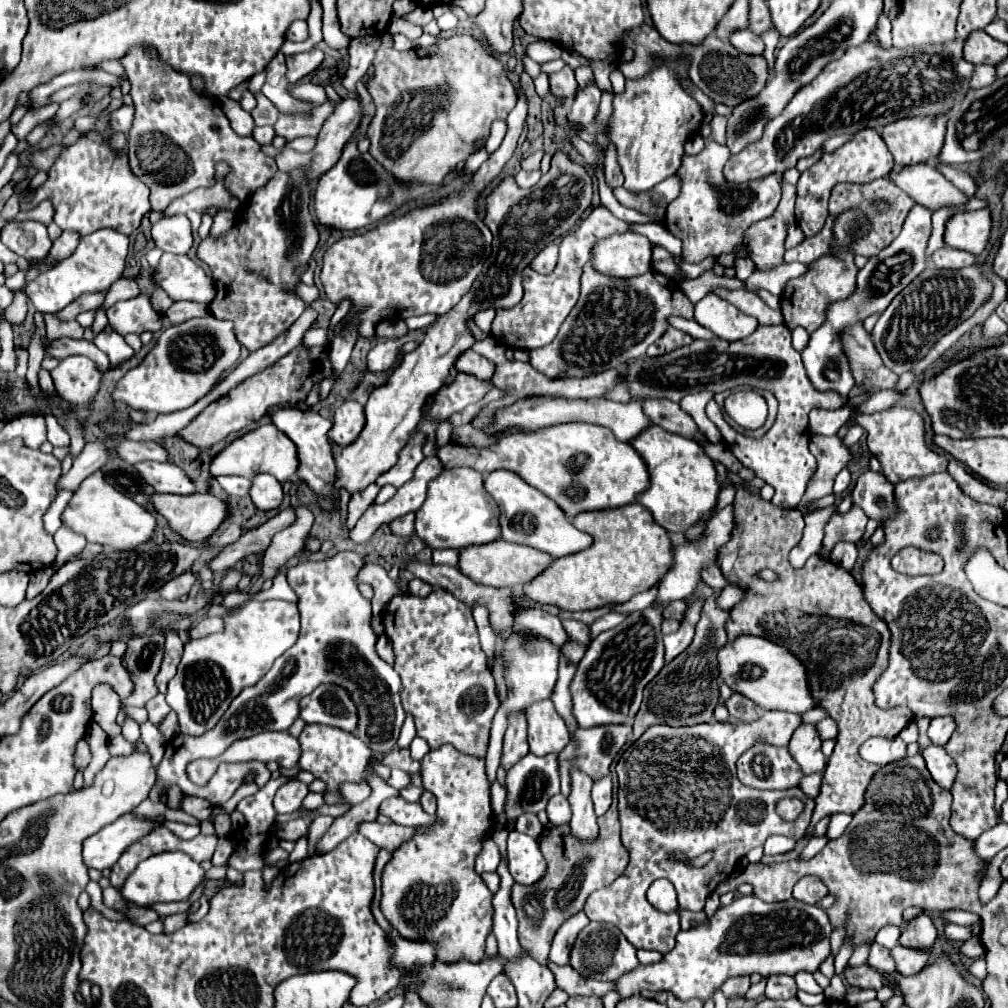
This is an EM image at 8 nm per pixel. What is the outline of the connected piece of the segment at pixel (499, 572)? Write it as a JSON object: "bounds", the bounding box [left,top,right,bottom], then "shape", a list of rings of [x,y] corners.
{"bounds":[460,540,554,588],"shape":[[[496,540],[484,546],[466,546],[460,550],[460,570],[464,570],[464,574],[468,574],[468,578],[472,578],[474,582],[494,588],[518,588],[522,584],[528,584],[552,562],[554,558],[546,552],[522,544],[512,544],[506,540]]]}

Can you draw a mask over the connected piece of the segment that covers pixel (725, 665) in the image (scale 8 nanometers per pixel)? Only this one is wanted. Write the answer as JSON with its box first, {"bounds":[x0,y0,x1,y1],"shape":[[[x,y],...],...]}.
{"bounds":[718,636,816,714],"shape":[[[738,636],[720,650],[718,662],[722,680],[734,692],[744,694],[762,710],[786,710],[802,714],[816,706],[808,686],[806,666],[784,646],[760,636]]]}

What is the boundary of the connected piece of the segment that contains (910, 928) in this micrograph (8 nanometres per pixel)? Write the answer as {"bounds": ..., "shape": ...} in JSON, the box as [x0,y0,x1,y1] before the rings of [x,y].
{"bounds":[900,914,936,950],"shape":[[[920,914],[918,918],[902,926],[900,944],[906,948],[930,950],[934,946],[934,940],[936,940],[936,928],[926,914]]]}

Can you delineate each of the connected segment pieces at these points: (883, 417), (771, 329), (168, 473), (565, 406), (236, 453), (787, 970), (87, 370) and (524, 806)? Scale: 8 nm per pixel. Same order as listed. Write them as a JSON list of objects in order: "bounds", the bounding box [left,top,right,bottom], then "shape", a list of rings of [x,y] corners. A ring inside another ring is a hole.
[{"bounds":[856,408,948,484],"shape":[[[890,408],[886,412],[876,414],[861,414],[856,418],[856,424],[863,426],[868,432],[868,448],[880,460],[882,474],[898,484],[906,478],[944,472],[948,466],[948,458],[942,458],[926,444],[926,428],[924,420],[918,412],[908,408]]]},{"bounds":[622,324,846,508],"shape":[[[784,324],[778,326],[758,326],[754,334],[744,340],[728,342],[722,338],[712,340],[694,340],[688,346],[680,346],[662,356],[640,356],[634,362],[628,362],[622,378],[632,400],[654,400],[666,398],[680,402],[684,396],[700,390],[724,392],[740,386],[752,388],[774,388],[778,400],[778,418],[774,426],[762,438],[748,438],[738,432],[722,430],[724,440],[728,442],[732,454],[758,478],[774,488],[772,504],[780,508],[796,508],[804,486],[812,470],[816,470],[816,460],[808,454],[808,412],[812,408],[840,408],[846,398],[838,394],[820,394],[808,382],[802,356],[792,348],[790,330]]]},{"bounds":[136,462,196,494],"shape":[[[144,462],[144,464],[136,464],[136,470],[150,486],[154,486],[156,492],[166,492],[166,494],[194,494],[196,492],[196,486],[188,478],[188,474],[172,462],[166,462],[166,464]]]},{"bounds":[484,397,652,442],"shape":[[[604,397],[601,398],[593,398],[593,399],[576,399],[576,400],[566,400],[566,398],[524,398],[524,400],[520,400],[520,402],[516,402],[516,406],[508,406],[508,410],[500,410],[500,414],[496,414],[496,424],[498,426],[490,426],[488,430],[484,430],[484,432],[488,432],[488,434],[494,434],[494,432],[500,432],[500,430],[506,430],[506,428],[510,428],[510,426],[518,426],[518,428],[524,428],[524,430],[540,430],[540,428],[546,428],[546,426],[554,426],[554,424],[562,424],[562,422],[586,422],[592,424],[600,424],[600,426],[606,426],[606,428],[610,428],[612,432],[614,432],[614,436],[618,438],[618,440],[622,440],[622,442],[632,442],[642,430],[646,430],[646,428],[650,428],[652,426],[652,422],[650,422],[650,418],[642,412],[642,406],[638,404],[638,402],[628,402],[628,404],[620,404],[620,402],[615,402],[613,400],[608,400]]]},{"bounds":[210,424,298,482],"shape":[[[264,424],[240,438],[236,438],[232,444],[228,444],[210,464],[212,476],[244,476],[252,480],[256,474],[272,474],[276,480],[286,482],[294,476],[298,470],[298,456],[296,456],[296,444],[276,430],[274,424]]]},{"bounds":[616,896,832,1002],"shape":[[[740,896],[730,906],[718,908],[718,912],[710,916],[704,924],[698,924],[688,932],[680,932],[676,936],[676,946],[668,954],[664,954],[662,962],[650,966],[638,966],[636,970],[632,970],[632,974],[624,974],[624,978],[618,978],[616,992],[622,998],[628,998],[640,994],[642,990],[652,992],[668,990],[680,1000],[700,998],[702,1002],[706,1002],[714,998],[714,992],[720,990],[720,986],[728,978],[734,976],[750,976],[754,972],[762,976],[774,976],[774,974],[796,976],[798,972],[816,972],[818,966],[830,956],[830,932],[832,924],[822,908],[808,906],[794,898],[778,904],[768,904],[756,896]]]},{"bounds":[50,356,102,408],"shape":[[[68,356],[50,374],[60,398],[76,408],[86,408],[94,400],[102,382],[98,364],[86,356]]]},{"bounds":[506,754,560,826],"shape":[[[526,754],[518,764],[514,764],[508,774],[506,774],[506,788],[508,788],[508,796],[506,796],[506,824],[514,826],[516,818],[520,814],[526,812],[540,812],[546,808],[546,802],[550,796],[558,794],[560,790],[560,778],[558,778],[558,762],[556,762],[556,754],[548,754],[548,756],[534,756],[534,754]]]}]

